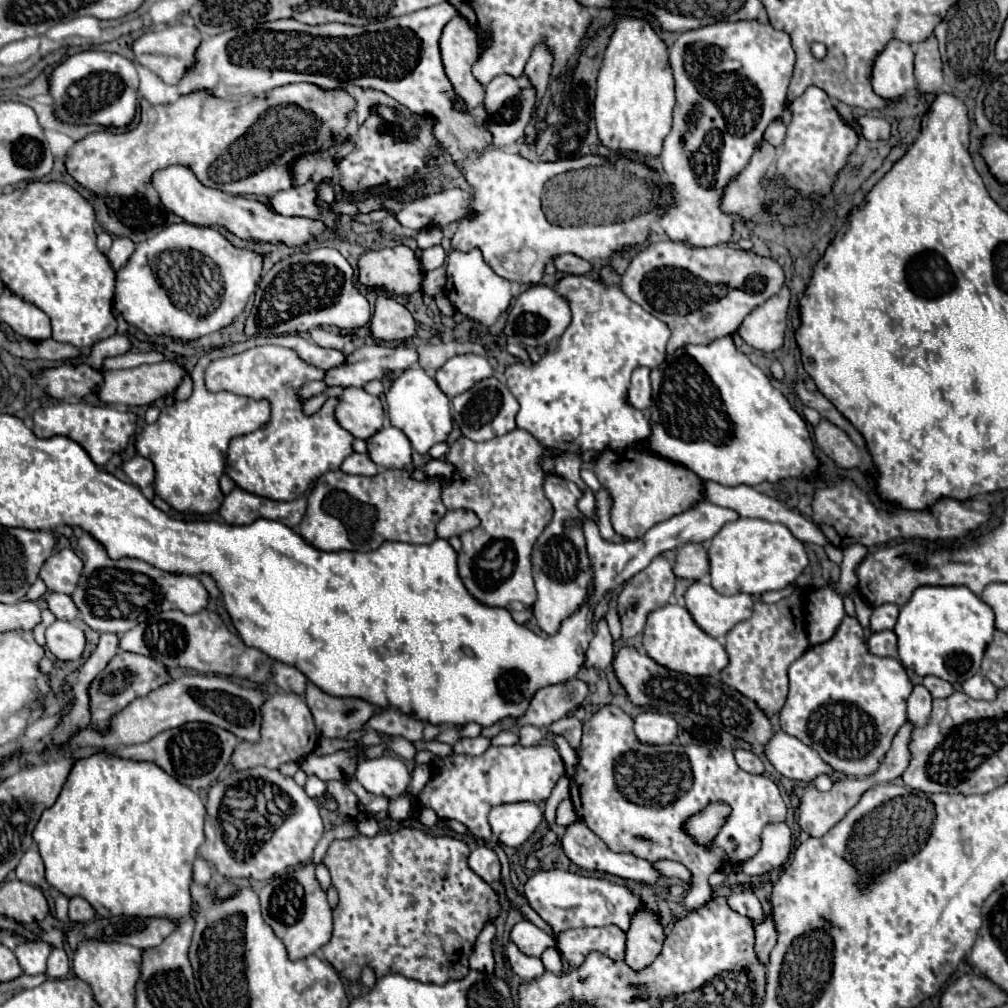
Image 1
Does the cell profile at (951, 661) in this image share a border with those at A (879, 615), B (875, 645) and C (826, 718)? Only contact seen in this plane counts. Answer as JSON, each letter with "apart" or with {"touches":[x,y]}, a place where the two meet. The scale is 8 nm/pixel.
{"A":{"touches":[897,618]},"B":{"touches":[896,642]},"C":{"touches":[901,663]}}

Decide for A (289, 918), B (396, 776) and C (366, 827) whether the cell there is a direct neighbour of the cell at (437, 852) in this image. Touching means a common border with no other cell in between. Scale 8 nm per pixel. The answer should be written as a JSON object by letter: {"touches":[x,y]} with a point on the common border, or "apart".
{"A":{"touches":[331,932]},"B":"apart","C":{"touches":[370,836]}}

